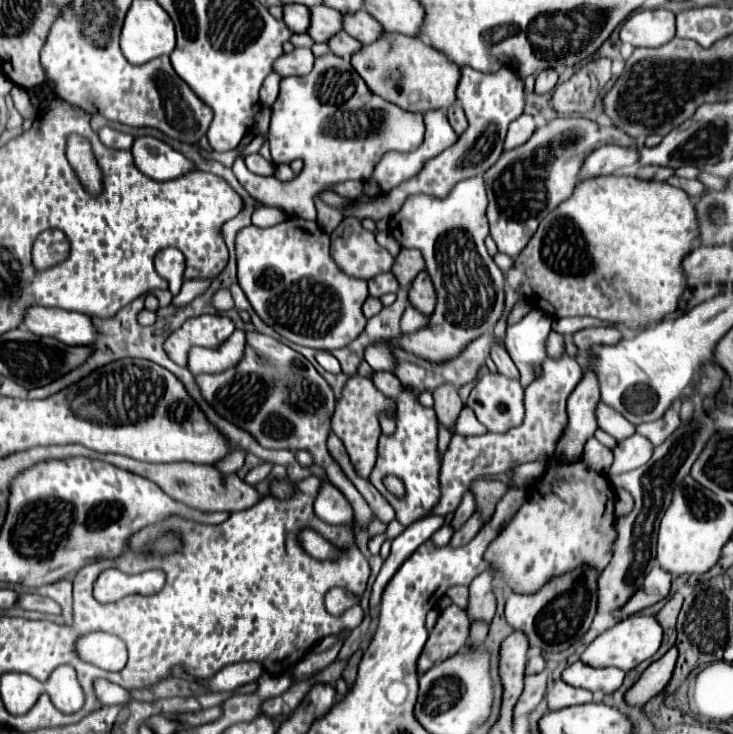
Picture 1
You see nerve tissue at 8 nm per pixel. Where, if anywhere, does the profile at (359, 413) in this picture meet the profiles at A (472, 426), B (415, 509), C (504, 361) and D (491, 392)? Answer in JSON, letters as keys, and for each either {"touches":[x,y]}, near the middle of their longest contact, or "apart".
{"A":"apart","B":{"touches":[385,395]},"C":"apart","D":"apart"}

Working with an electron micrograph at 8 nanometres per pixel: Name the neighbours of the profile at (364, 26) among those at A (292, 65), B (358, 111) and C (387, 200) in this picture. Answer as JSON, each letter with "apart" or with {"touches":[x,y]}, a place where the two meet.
{"A":"apart","B":"apart","C":"apart"}

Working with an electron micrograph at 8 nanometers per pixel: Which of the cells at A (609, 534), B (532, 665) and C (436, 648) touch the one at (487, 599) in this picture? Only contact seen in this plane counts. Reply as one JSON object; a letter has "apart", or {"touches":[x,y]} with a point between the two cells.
{"A":{"touches":[494,574]},"B":"apart","C":{"touches":[467,616]}}

